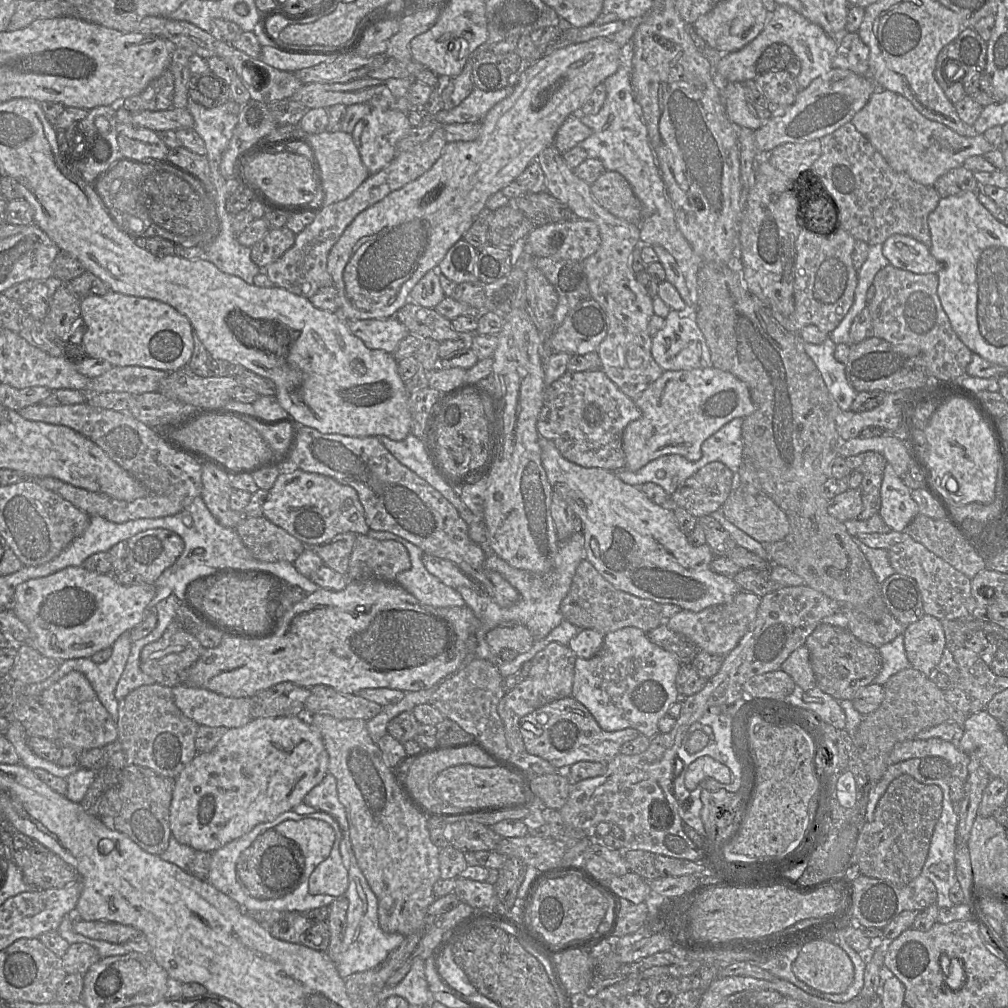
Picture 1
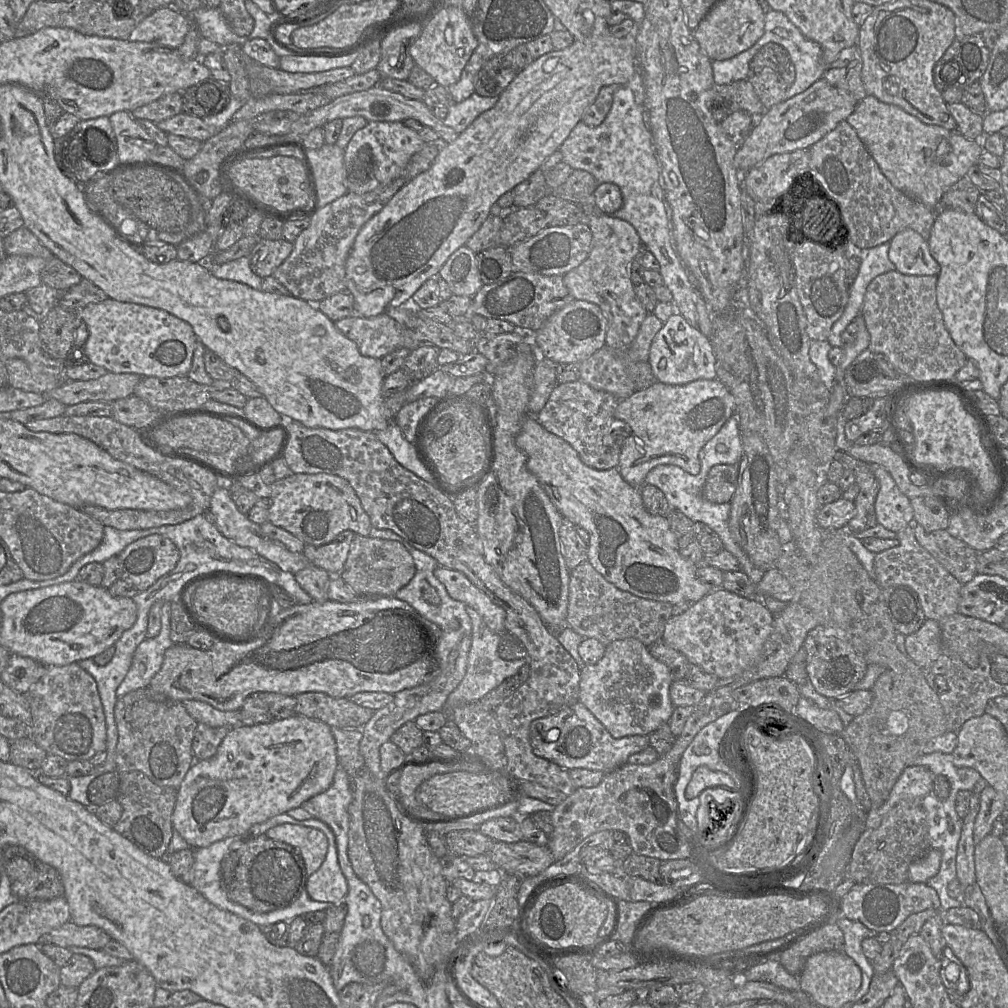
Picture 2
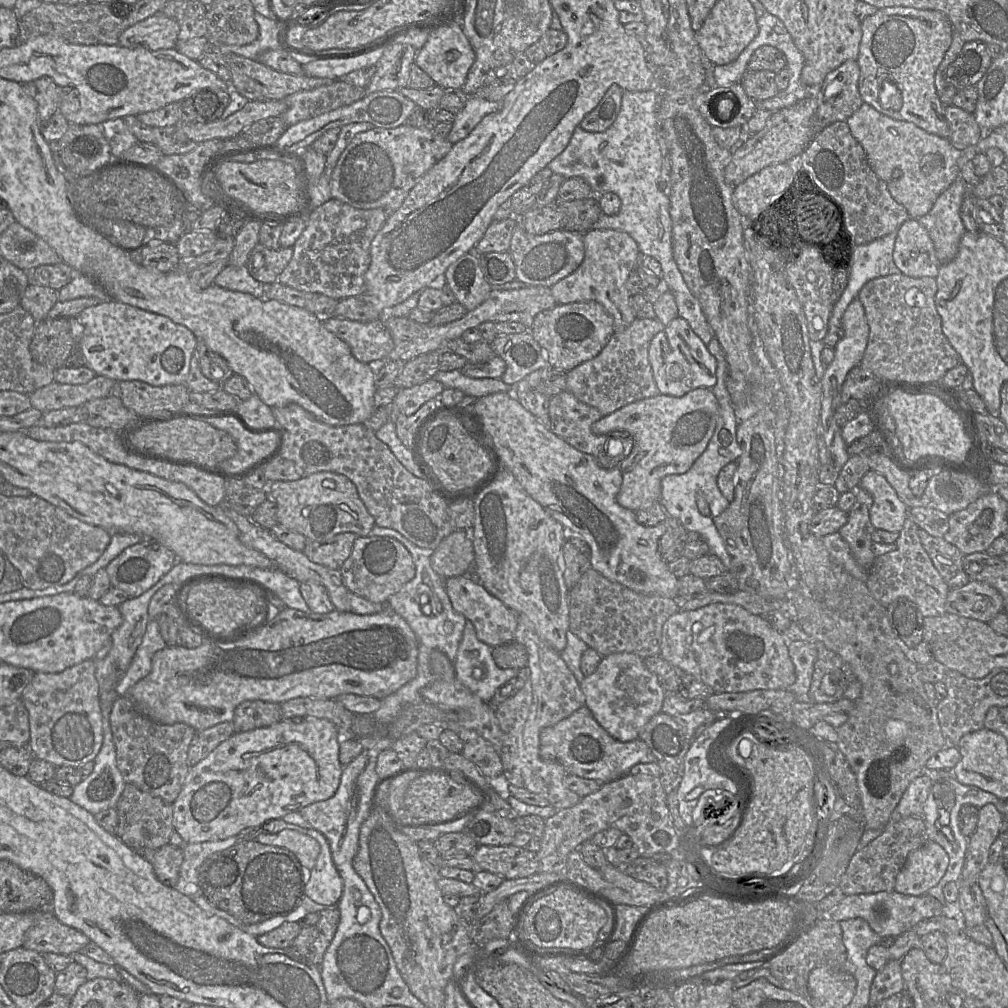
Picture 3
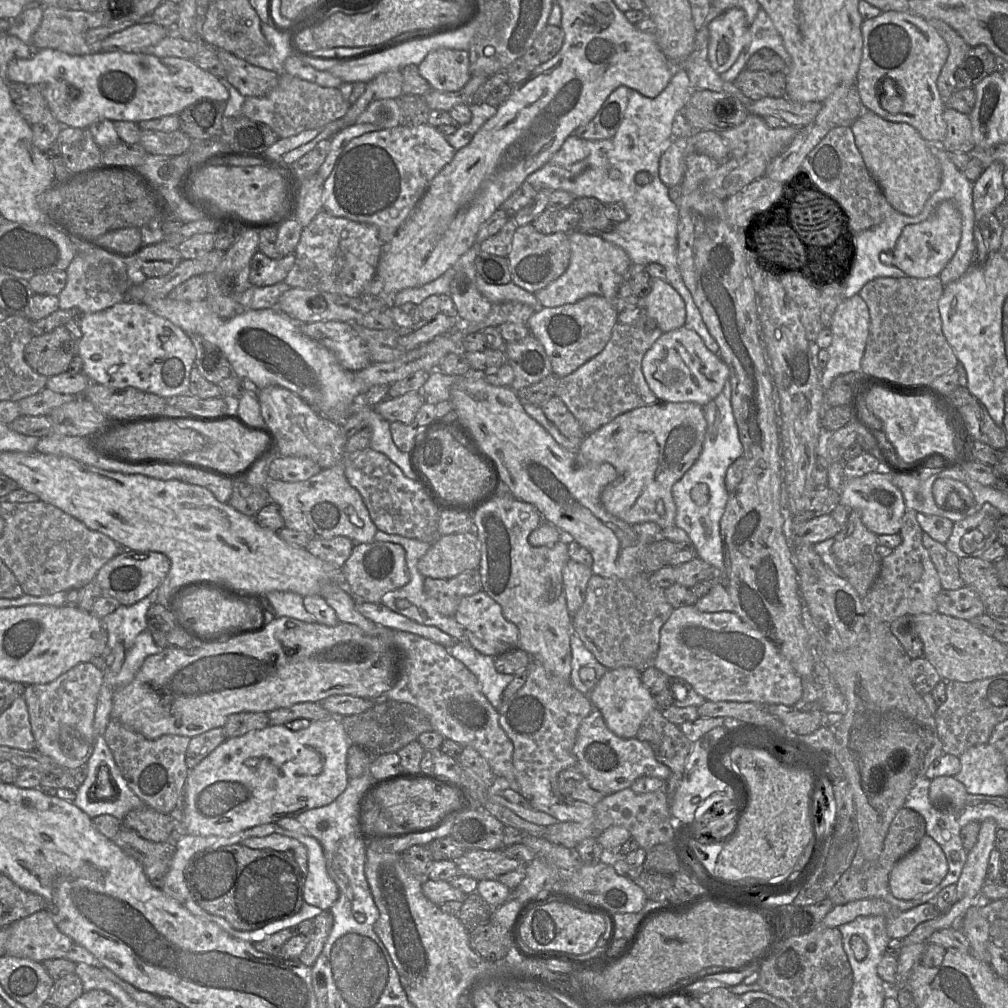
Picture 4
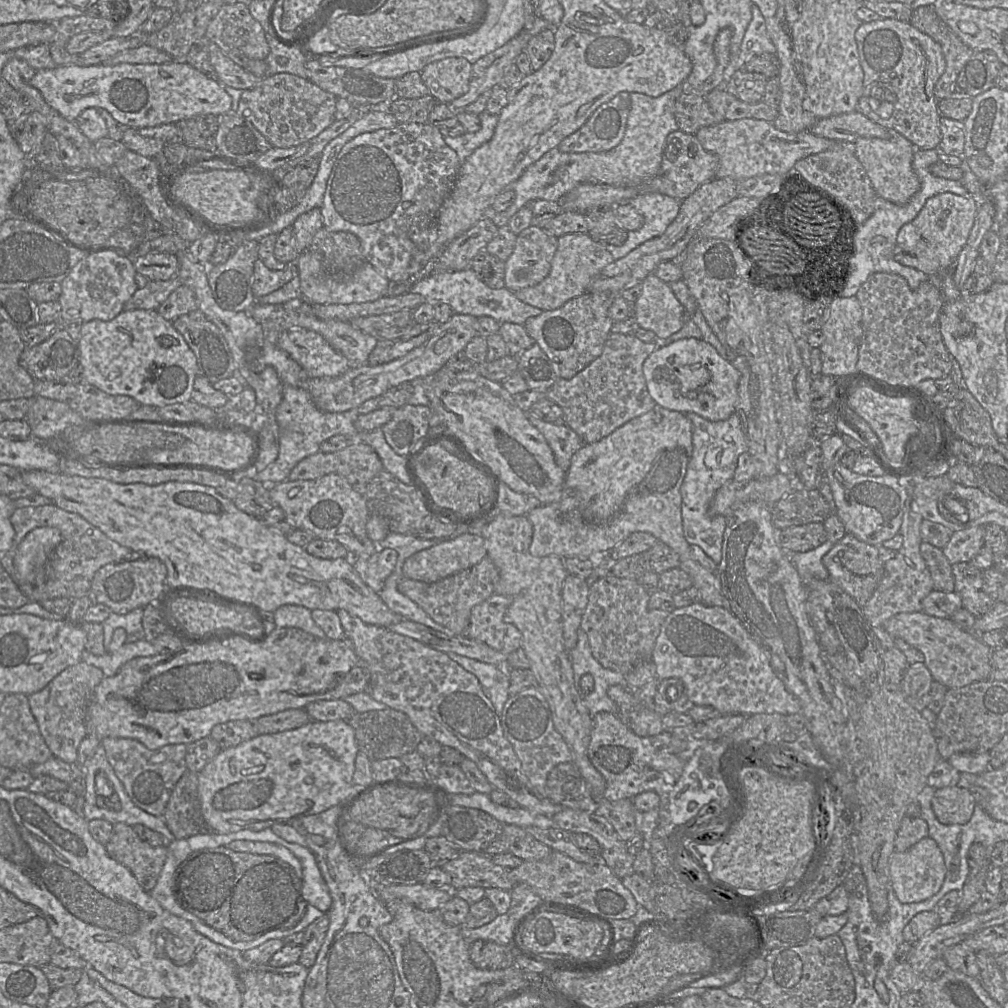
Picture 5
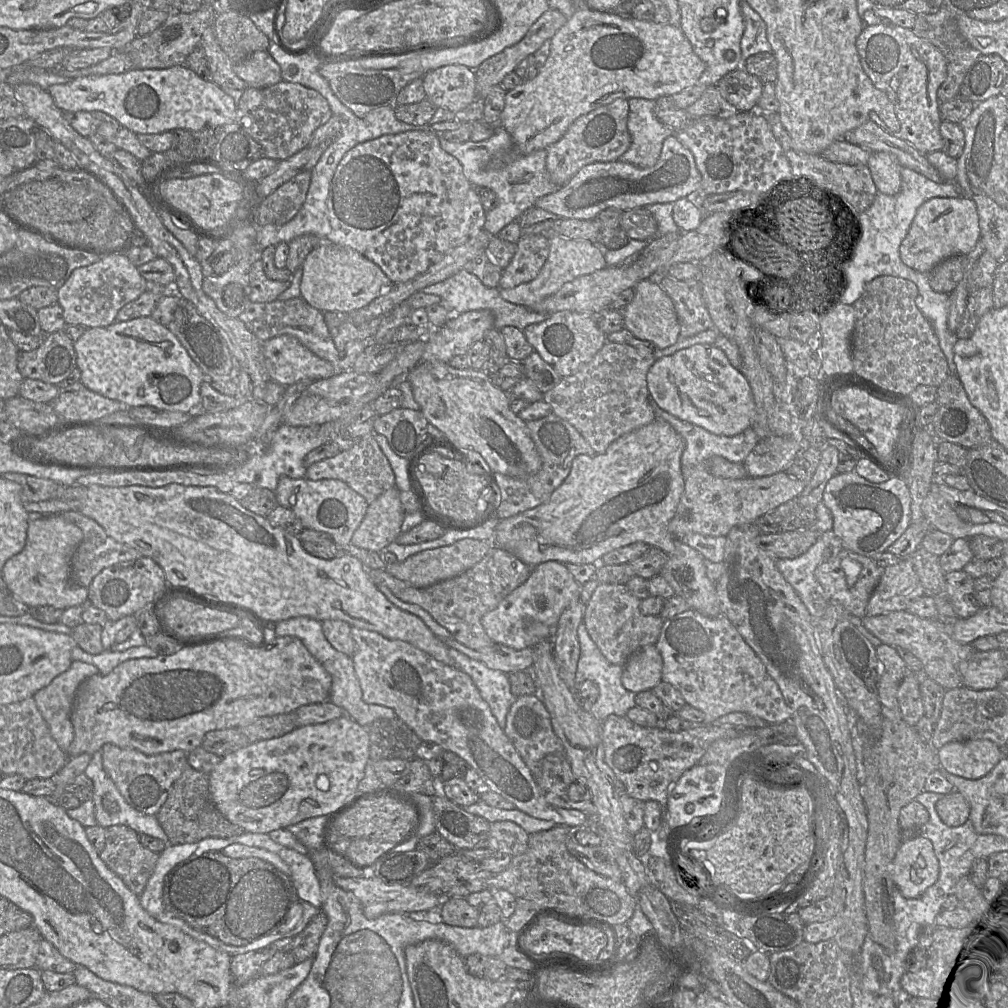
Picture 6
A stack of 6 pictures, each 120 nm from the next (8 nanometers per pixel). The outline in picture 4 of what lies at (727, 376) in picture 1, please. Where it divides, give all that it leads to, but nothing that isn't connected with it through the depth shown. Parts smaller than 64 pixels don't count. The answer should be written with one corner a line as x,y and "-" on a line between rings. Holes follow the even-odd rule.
658,401
625,412
586,435
577,449
577,457
582,464
609,463
616,469
617,478
600,496
607,512
630,525
654,522
665,529
675,523
672,486
700,456
706,429
703,406

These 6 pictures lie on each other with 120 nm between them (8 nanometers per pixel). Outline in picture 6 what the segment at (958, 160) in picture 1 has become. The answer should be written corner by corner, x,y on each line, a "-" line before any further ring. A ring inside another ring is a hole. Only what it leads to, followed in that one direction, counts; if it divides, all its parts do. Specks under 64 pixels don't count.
871,152
867,166
878,192
887,195
900,192
902,166
892,154

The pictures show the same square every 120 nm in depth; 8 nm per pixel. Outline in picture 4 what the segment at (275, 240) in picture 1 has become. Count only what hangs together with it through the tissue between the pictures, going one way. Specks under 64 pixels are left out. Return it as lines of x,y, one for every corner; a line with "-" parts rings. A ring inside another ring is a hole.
258,250
253,255
250,264
250,284
264,287
283,282
294,262
294,253
279,259
271,259

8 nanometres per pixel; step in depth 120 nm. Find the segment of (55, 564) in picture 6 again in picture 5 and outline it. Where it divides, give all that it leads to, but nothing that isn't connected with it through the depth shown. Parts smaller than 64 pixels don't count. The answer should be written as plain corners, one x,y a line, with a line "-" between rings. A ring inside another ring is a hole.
38,527
30,531
16,548
15,583
30,602
49,599
46,587
46,564
52,551
61,542
61,533
54,527

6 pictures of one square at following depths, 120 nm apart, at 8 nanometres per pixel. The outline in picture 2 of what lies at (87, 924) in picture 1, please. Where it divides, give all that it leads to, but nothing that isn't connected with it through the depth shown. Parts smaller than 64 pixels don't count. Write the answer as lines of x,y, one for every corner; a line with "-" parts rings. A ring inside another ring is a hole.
68,921
62,926
44,934
42,944
54,944
64,948
85,947
101,950
112,938
97,926
79,926

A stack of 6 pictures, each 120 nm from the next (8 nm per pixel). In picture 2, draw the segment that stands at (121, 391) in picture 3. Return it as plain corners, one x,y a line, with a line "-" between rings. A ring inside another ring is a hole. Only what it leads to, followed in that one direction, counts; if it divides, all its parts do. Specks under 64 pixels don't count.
188,376
142,377
133,395
159,410
160,415
171,415
202,407
211,399
213,392
224,386
216,382
212,385
199,384

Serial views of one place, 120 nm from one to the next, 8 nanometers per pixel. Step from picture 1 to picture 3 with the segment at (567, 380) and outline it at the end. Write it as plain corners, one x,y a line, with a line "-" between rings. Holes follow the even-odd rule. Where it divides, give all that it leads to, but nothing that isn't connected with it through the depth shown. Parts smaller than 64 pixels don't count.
564,390
550,398
548,411
550,418
549,429
575,449
593,456
602,467
608,469
617,467
624,459
624,454
615,457
609,456
606,453
606,442
610,436
629,437
628,433
625,431
612,431
608,435
594,434
592,425
603,417
595,407
579,401
572,393

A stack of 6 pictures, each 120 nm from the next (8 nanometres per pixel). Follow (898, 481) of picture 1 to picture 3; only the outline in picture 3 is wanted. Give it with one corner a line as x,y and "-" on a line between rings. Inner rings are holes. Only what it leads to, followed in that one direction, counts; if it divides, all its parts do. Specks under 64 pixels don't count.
870,469
860,480
859,487
872,496
873,504
869,515
875,529
899,533
909,516
909,508
887,479

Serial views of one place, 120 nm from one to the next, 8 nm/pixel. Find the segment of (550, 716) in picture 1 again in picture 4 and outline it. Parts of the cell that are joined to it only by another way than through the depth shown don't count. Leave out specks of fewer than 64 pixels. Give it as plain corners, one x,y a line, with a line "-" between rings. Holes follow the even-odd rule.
593,709
581,722
574,745
574,754
577,757
577,768
591,788
604,795
630,788
632,783
642,776
657,777
666,781
671,775
669,767
656,759
647,741
617,736
607,727
601,712
597,709

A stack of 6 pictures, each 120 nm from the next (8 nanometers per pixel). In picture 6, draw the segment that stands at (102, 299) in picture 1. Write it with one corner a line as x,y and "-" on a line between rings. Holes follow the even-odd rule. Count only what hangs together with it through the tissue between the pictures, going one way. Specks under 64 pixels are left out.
151,316
115,321
106,327
87,328
74,342
74,349
76,365
81,371
80,382
89,390
123,402
129,408
151,406
183,413
200,412
200,385
206,377
169,328
158,323

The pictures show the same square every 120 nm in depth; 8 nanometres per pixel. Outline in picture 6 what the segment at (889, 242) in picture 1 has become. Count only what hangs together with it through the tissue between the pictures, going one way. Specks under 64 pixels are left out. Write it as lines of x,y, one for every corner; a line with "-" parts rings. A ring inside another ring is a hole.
936,197
924,202
917,210
900,248
902,262
920,272
930,273
943,260
967,255
980,240
980,226
977,207
972,199

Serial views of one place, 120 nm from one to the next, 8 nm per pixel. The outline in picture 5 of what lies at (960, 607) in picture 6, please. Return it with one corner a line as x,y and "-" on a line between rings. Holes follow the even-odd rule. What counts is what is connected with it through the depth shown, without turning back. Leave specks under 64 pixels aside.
971,561
952,565
956,592
962,600
962,607
976,617
990,611
996,601
983,590
983,571
975,567

